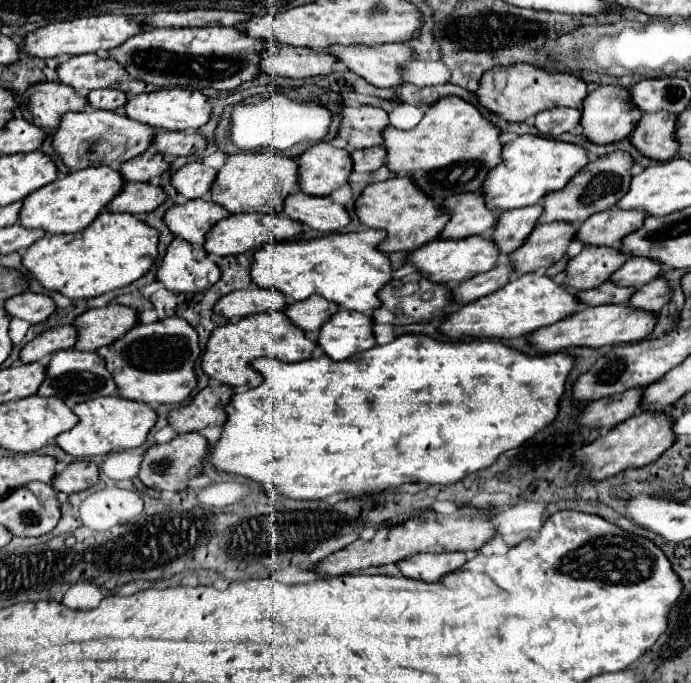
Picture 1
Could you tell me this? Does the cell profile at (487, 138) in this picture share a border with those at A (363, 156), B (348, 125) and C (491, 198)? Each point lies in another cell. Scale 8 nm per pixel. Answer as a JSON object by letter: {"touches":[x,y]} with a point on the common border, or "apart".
{"A":{"touches":[385,153]},"B":{"touches":[382,134]},"C":{"touches":[490,169]}}

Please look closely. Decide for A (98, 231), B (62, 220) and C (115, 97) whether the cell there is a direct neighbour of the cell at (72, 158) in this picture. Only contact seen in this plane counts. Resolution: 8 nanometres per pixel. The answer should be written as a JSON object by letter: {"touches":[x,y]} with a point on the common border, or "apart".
{"A":"apart","B":{"touches":[95,165]},"C":{"touches":[103,109]}}

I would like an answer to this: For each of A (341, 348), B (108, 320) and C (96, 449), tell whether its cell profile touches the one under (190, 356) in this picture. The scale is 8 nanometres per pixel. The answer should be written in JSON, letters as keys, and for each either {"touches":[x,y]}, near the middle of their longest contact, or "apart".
{"A":"apart","B":{"touches":[118,338]},"C":{"touches":[131,399]}}

